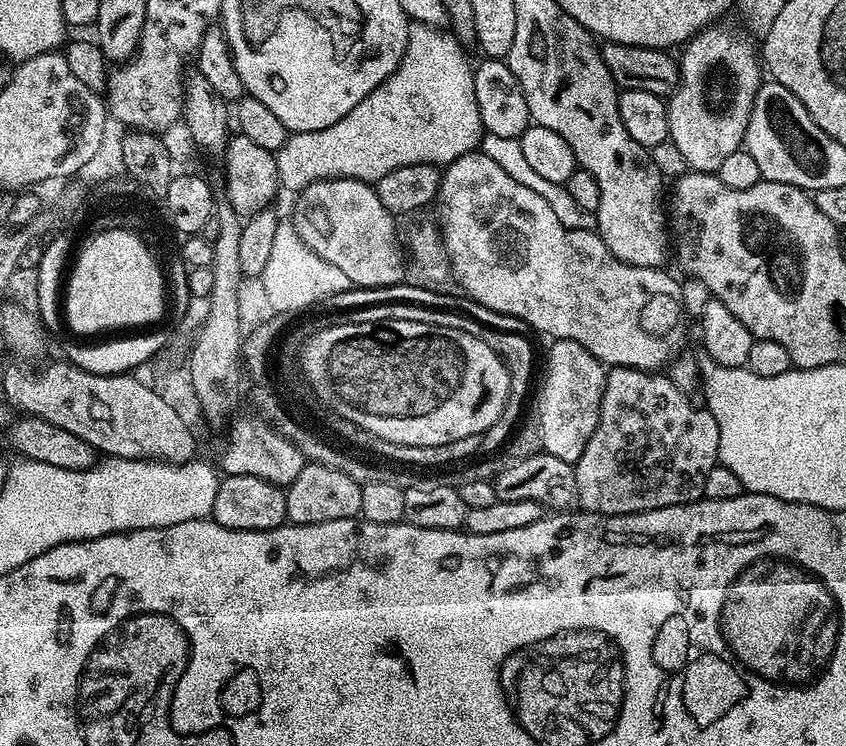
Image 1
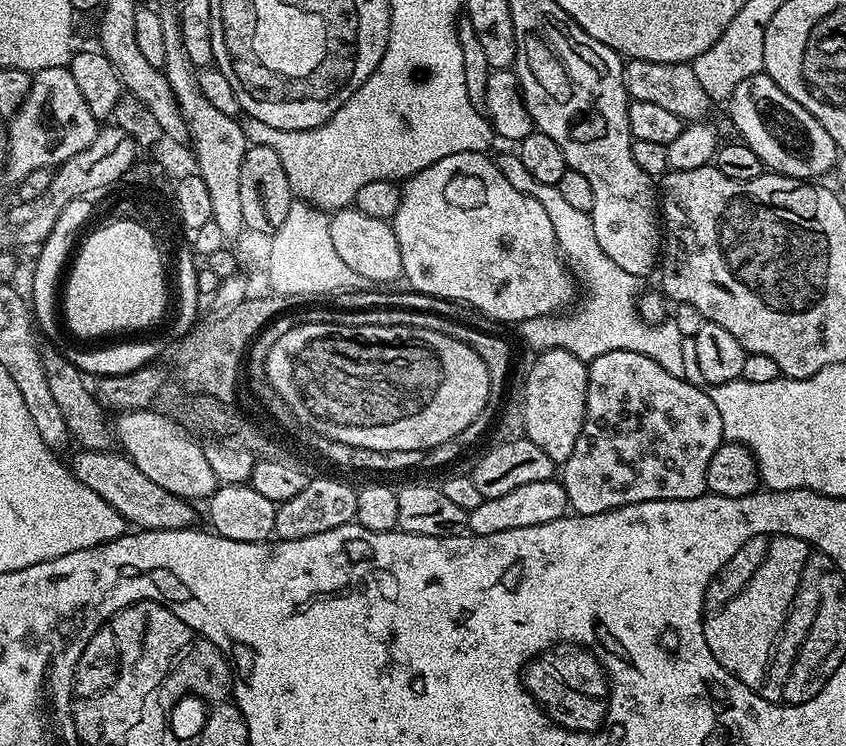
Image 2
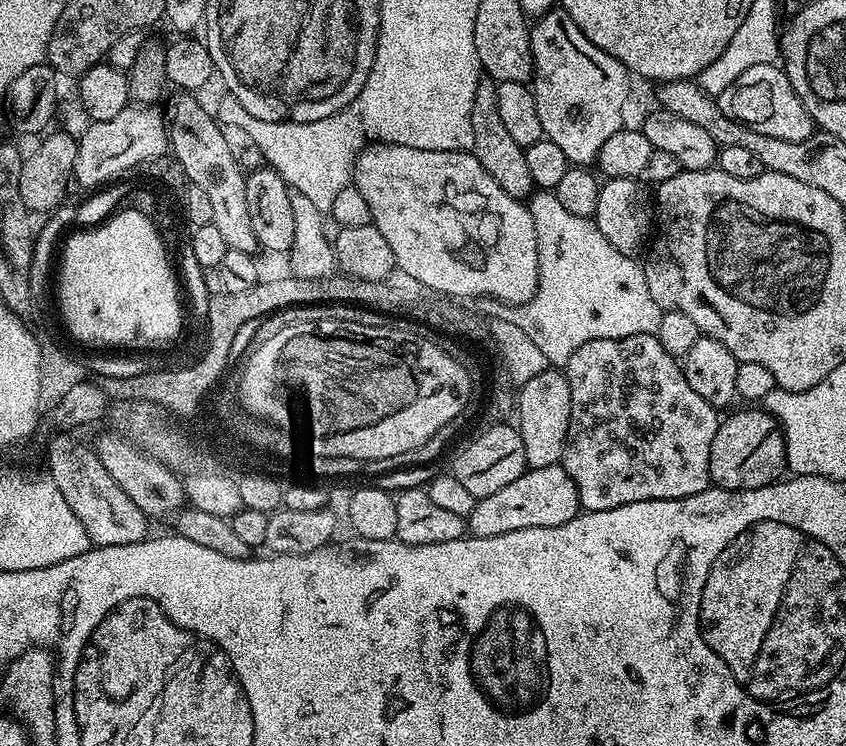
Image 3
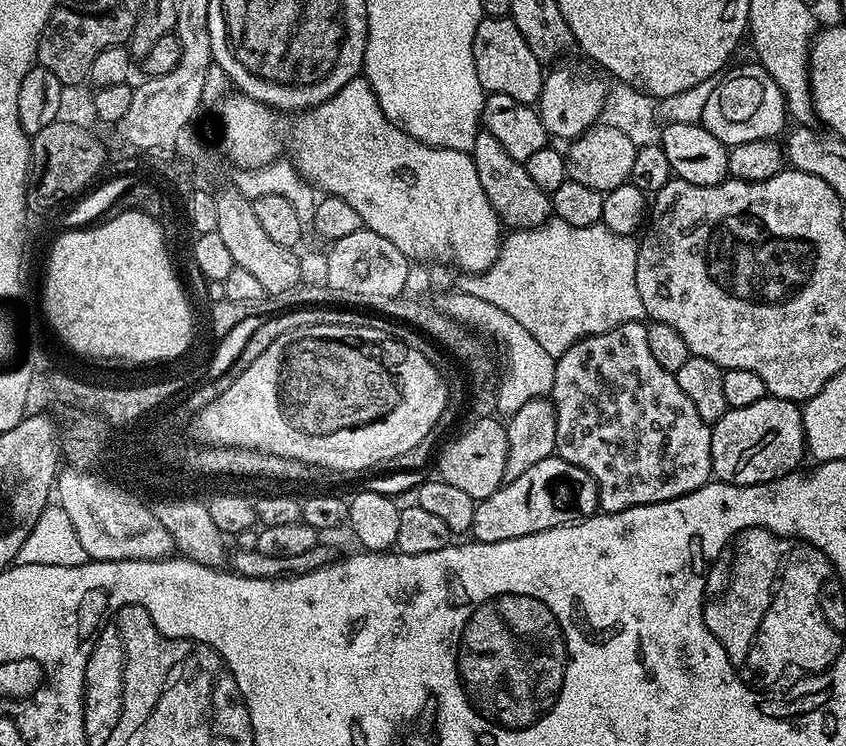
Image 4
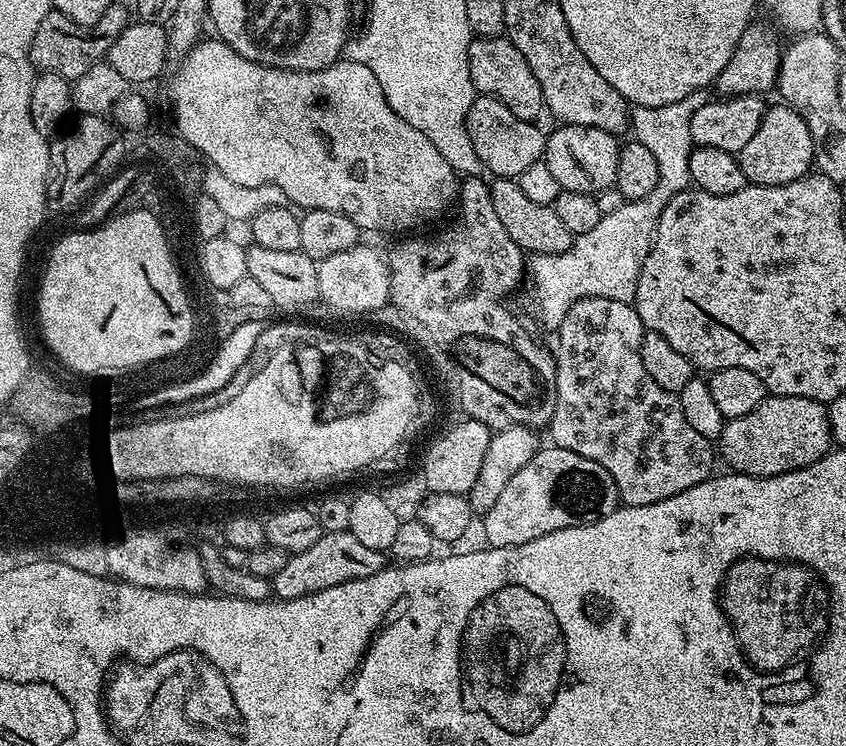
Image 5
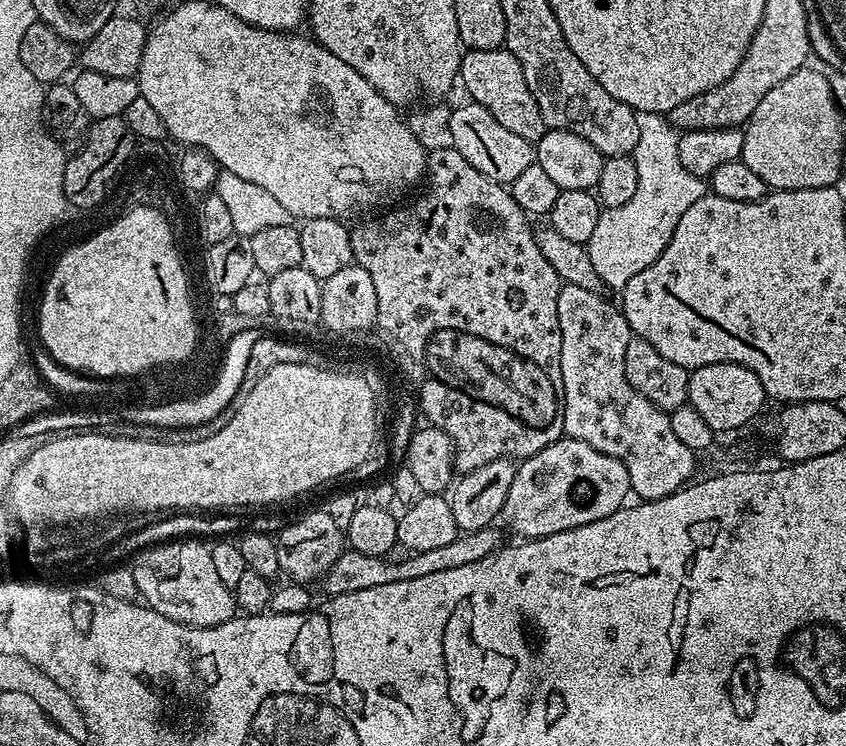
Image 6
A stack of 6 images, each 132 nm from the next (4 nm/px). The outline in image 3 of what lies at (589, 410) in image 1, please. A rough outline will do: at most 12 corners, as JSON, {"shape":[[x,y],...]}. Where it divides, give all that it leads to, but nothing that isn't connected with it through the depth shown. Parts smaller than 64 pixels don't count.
{"shape":[[549,366],[518,388],[528,468],[564,459],[570,382]]}

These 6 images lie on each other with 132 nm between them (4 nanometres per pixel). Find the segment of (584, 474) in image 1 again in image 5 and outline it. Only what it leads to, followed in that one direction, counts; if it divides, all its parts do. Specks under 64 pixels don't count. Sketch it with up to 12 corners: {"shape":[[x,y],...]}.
{"shape":[[632,304],[562,318],[551,443],[627,506],[698,486],[713,441],[640,347]]}

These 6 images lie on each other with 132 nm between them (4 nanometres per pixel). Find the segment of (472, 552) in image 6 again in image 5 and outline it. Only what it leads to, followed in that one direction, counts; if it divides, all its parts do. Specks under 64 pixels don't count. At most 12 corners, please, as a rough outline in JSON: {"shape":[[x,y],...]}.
{"shape":[[324,532],[271,581],[277,600],[370,578],[385,553]]}

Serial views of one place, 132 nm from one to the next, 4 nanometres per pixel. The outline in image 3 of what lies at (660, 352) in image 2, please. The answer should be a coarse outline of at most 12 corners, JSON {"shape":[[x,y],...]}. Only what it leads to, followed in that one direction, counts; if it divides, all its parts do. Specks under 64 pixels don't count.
{"shape":[[555,191],[527,205],[538,286],[479,311],[552,366],[598,338],[655,334],[643,267]]}

